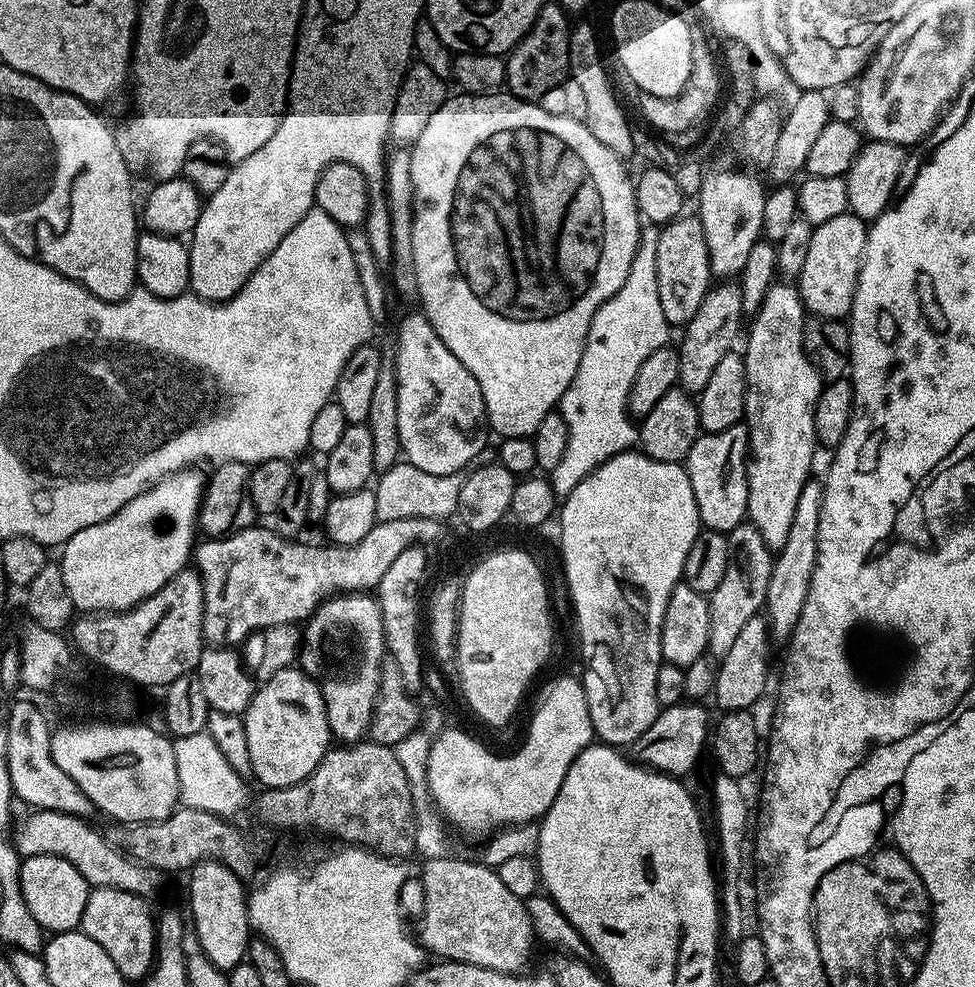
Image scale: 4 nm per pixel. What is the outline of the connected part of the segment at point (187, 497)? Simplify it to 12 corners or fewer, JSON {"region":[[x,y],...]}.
{"region":[[174,472],[78,530],[58,563],[73,609],[125,612],[198,540],[205,477]]}

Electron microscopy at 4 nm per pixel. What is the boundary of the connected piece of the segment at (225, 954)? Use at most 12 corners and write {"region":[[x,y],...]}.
{"region":[[216,858],[190,869],[190,924],[221,970],[245,963],[249,893]]}

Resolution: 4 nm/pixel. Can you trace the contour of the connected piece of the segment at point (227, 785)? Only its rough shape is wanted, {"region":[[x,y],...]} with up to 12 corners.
{"region":[[207,731],[175,741],[180,800],[233,818],[248,788]]}

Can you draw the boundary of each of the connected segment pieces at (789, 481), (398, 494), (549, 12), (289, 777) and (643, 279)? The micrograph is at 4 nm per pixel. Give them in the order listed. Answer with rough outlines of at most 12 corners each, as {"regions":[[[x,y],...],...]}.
{"regions":[[[800,293],[751,317],[747,519],[786,546],[818,452]],[[397,462],[374,486],[378,522],[457,510],[467,471]],[[541,6],[507,53],[506,88],[539,102],[570,76],[569,13]],[[300,666],[243,714],[251,775],[302,782],[330,750],[324,693]],[[659,233],[622,290],[594,314],[560,399],[557,497],[637,447],[638,366],[669,343]]]}

